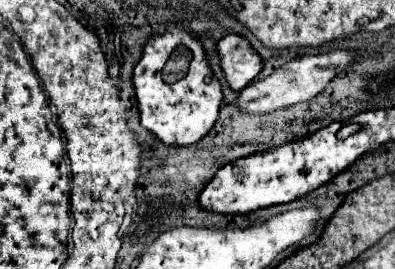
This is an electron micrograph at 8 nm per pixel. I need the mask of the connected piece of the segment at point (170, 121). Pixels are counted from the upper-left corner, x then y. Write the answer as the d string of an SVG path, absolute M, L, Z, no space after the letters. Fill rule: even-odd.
M170 27L162 35L152 35L152 39L144 47L144 55L140 63L134 67L134 87L138 95L140 123L154 137L158 137L168 147L188 147L198 143L214 125L218 117L218 107L222 103L222 87L218 79L212 79L212 71L204 59L204 49L198 39L186 33L180 27ZM184 47L192 51L190 69L184 79L178 83L166 83L162 79L162 67L172 55L174 49Z

